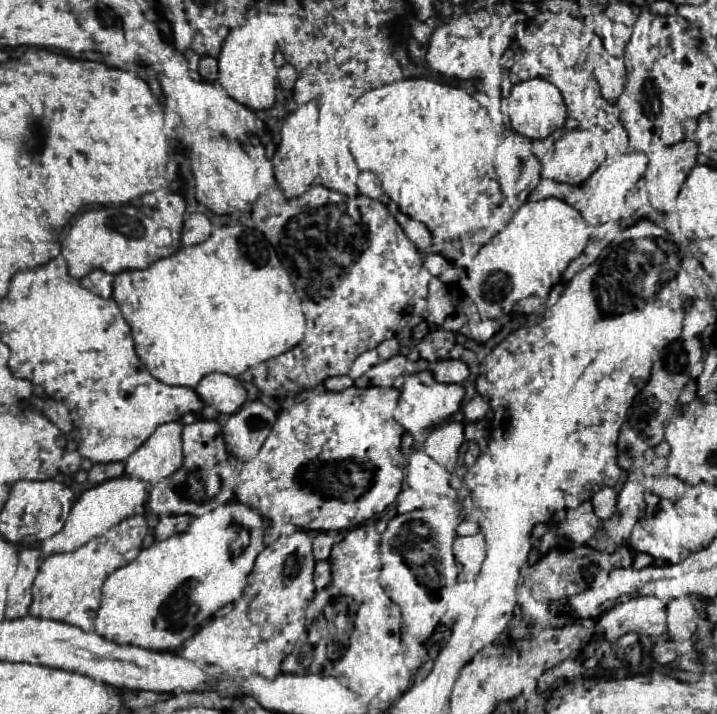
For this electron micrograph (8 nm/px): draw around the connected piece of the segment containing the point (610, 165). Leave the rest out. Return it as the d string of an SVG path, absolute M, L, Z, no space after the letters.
M628 152L618 158L604 160L602 166L598 170L594 170L594 174L590 174L590 178L586 178L586 186L584 184L572 186L572 184L564 184L564 182L556 182L556 180L542 180L542 198L556 196L556 198L572 204L586 222L600 224L600 222L606 222L608 218L612 218L612 214L616 210L616 202L622 200L628 194L628 190L638 182L638 178L644 172L644 166L646 166L646 156L642 152Z

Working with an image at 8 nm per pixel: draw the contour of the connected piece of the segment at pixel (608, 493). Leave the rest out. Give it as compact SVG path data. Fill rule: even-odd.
M604 486L592 496L592 502L596 506L596 516L600 520L608 520L616 510L617 493L614 488Z

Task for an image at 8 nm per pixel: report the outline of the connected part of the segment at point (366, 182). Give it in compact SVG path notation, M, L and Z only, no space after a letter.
M362 172L358 180L358 192L368 196L368 198L382 198L386 192L382 190L382 184L376 174L372 172Z

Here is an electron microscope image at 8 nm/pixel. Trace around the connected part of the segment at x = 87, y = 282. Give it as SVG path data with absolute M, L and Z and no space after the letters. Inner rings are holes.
M92 270L90 274L86 274L80 280L80 284L86 290L90 290L90 292L102 296L102 298L110 298L112 296L112 280L114 280L112 274L104 272L104 270Z

